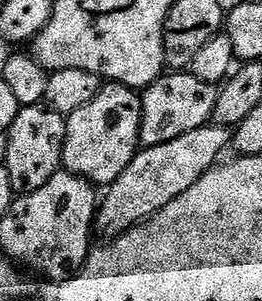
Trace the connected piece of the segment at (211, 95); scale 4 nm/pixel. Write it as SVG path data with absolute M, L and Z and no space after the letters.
M166 72L150 86L141 91L142 120L140 122L140 143L143 147L156 144L168 144L184 132L207 125L213 119L214 109L218 103L220 90L218 86L204 80L196 80L189 72Z

